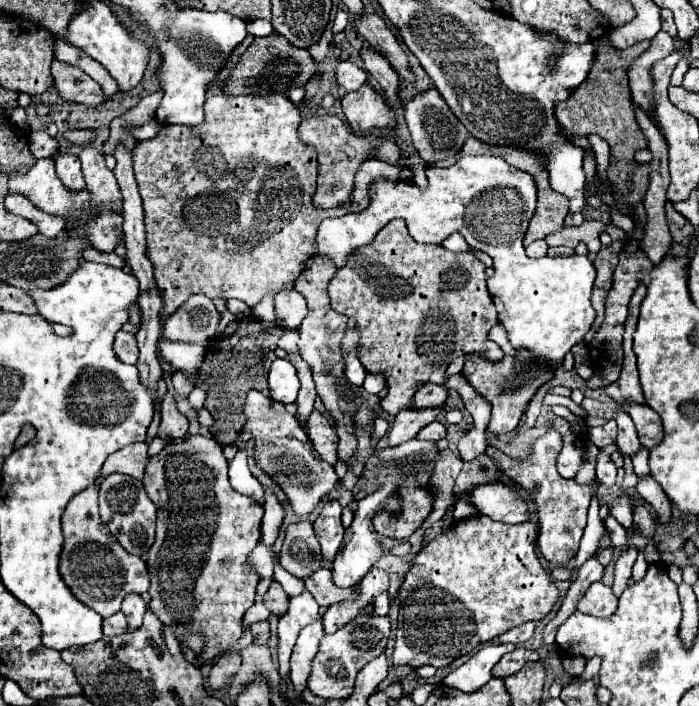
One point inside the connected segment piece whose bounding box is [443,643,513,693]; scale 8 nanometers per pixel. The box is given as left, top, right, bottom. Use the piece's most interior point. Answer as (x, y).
(468, 677)

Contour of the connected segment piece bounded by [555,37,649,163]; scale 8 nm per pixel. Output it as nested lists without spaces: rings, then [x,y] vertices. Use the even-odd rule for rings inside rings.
[[[605,37],[597,39],[597,43],[599,43],[597,57],[593,61],[593,67],[591,67],[587,79],[579,87],[575,87],[565,101],[555,103],[555,119],[567,141],[595,133],[609,143],[613,161],[633,163],[635,161],[633,153],[637,149],[645,149],[645,137],[635,121],[633,101],[631,101],[631,93],[629,93],[629,81],[625,77],[625,67],[629,67],[629,61],[633,57],[637,57],[637,53],[643,53],[649,47],[649,41],[641,41],[623,51],[611,47]]]

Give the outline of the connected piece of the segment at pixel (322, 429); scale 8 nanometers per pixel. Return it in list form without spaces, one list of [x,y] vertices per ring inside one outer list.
[[[313,409],[313,413],[305,421],[305,431],[309,439],[313,441],[317,453],[329,461],[331,465],[337,463],[337,431],[335,427],[325,419],[323,413]]]

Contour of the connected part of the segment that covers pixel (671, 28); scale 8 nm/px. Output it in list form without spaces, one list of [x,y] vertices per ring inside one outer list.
[[[661,9],[661,29],[667,31],[671,37],[677,35],[677,29],[673,23],[673,13],[669,13],[669,9]]]

